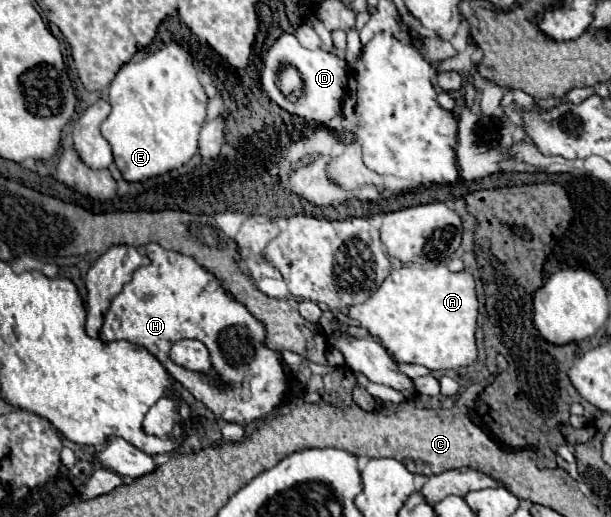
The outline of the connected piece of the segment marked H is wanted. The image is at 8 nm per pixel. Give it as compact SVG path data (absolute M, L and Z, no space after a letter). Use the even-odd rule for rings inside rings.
M148 244L144 252L150 258L150 266L138 268L134 278L112 300L100 330L100 340L128 340L146 348L174 380L226 422L248 426L254 420L268 416L283 402L288 384L280 354L264 346L264 326L260 326L240 302L228 298L220 282L216 282L208 270L196 266L194 258L164 250L158 244ZM184 338L206 344L214 372L228 384L226 390L218 390L208 378L184 370L168 358L172 344Z

